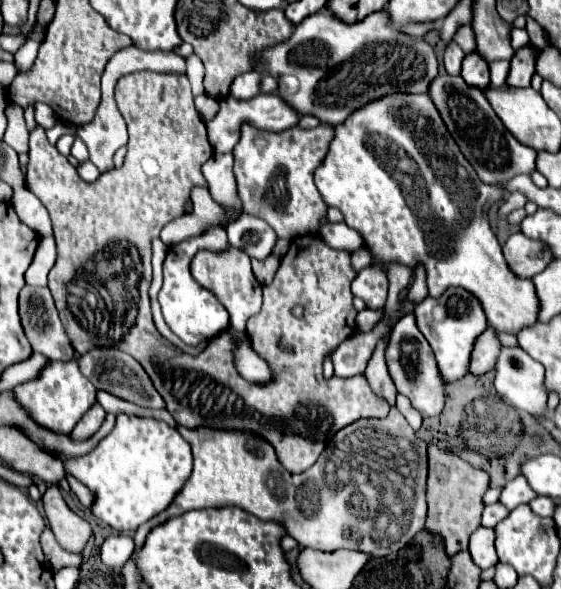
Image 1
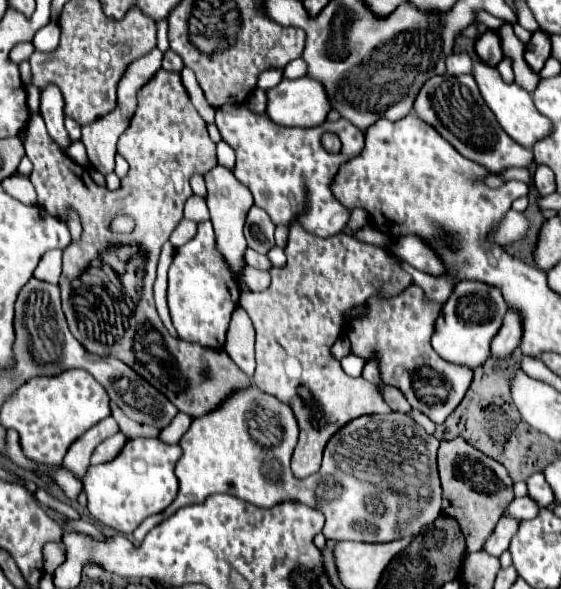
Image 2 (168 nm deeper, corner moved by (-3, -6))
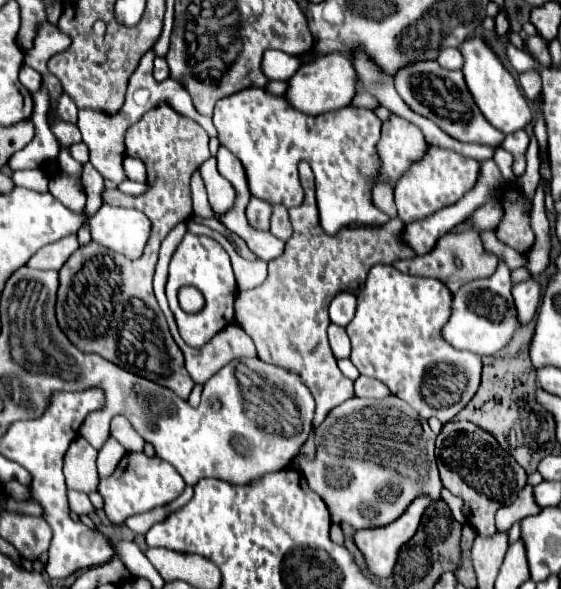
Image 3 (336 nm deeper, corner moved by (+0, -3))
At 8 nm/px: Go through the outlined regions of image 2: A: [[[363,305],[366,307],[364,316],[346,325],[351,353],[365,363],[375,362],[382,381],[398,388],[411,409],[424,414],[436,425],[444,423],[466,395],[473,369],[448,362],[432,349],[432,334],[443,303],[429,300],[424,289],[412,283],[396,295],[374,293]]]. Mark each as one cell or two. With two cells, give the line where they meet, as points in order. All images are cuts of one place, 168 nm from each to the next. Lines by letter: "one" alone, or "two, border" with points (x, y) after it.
A: one

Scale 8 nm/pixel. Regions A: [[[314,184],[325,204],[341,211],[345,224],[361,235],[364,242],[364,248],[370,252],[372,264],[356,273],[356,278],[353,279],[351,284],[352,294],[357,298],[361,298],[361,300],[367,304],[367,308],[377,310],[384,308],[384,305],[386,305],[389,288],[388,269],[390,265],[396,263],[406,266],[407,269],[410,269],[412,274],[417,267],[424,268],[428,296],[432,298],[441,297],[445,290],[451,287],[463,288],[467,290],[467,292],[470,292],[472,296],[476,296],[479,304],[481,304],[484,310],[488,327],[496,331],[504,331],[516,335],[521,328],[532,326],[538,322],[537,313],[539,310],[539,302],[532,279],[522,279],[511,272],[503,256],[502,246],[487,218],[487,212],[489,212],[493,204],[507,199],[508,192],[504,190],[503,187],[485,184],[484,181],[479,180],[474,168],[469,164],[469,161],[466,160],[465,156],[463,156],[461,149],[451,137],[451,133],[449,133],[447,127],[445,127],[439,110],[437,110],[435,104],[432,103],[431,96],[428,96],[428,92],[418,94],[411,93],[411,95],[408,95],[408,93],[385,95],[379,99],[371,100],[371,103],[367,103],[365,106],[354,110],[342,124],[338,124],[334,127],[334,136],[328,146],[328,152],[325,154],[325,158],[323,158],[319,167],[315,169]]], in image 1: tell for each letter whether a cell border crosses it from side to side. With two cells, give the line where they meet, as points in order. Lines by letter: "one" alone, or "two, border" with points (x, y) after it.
A: one

